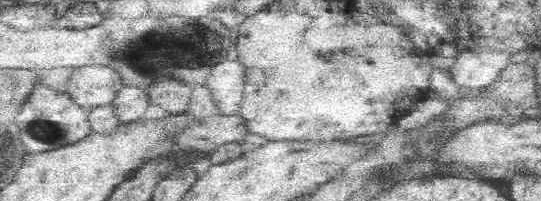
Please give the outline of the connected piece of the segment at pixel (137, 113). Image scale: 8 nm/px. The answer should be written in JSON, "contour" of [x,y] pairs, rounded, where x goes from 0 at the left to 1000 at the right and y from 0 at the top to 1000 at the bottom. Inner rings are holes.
{"contour":[[[250,428],[229,433],[201,527],[211,537],[214,607],[220,617],[253,602],[279,557],[270,448]]]}

